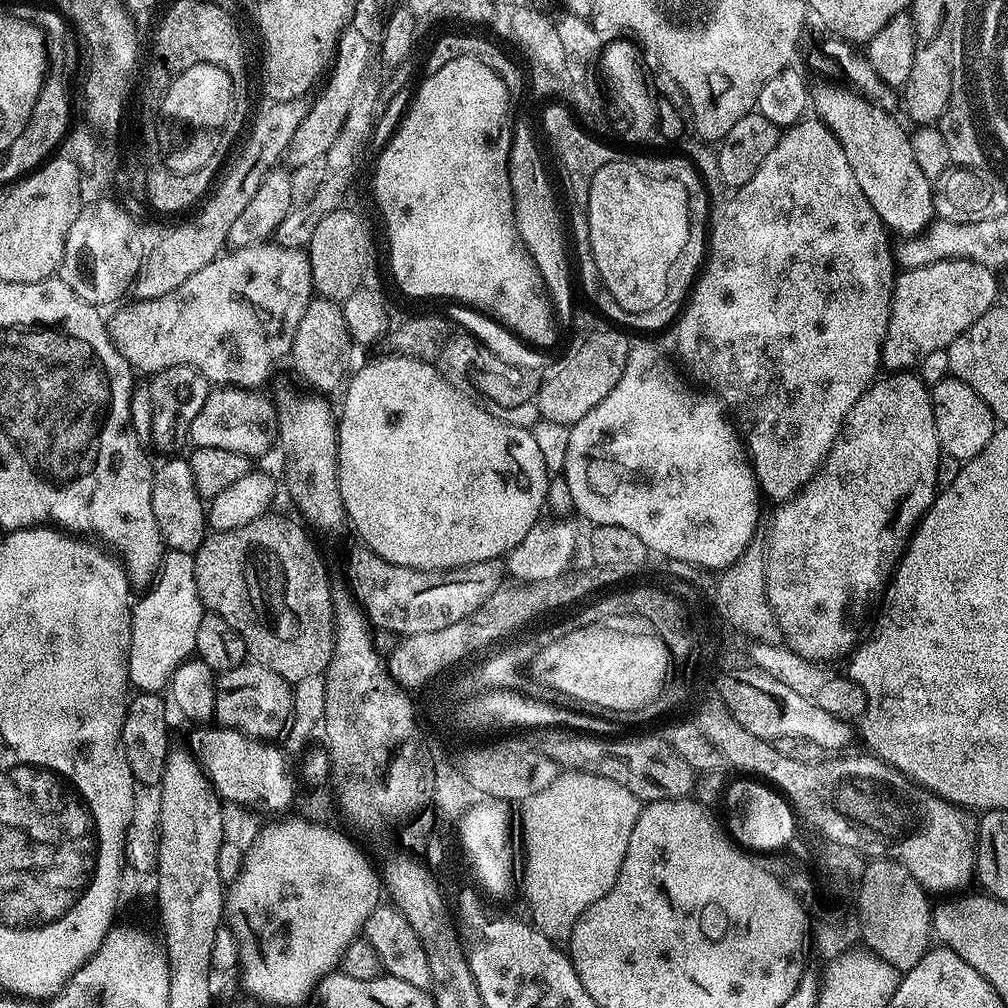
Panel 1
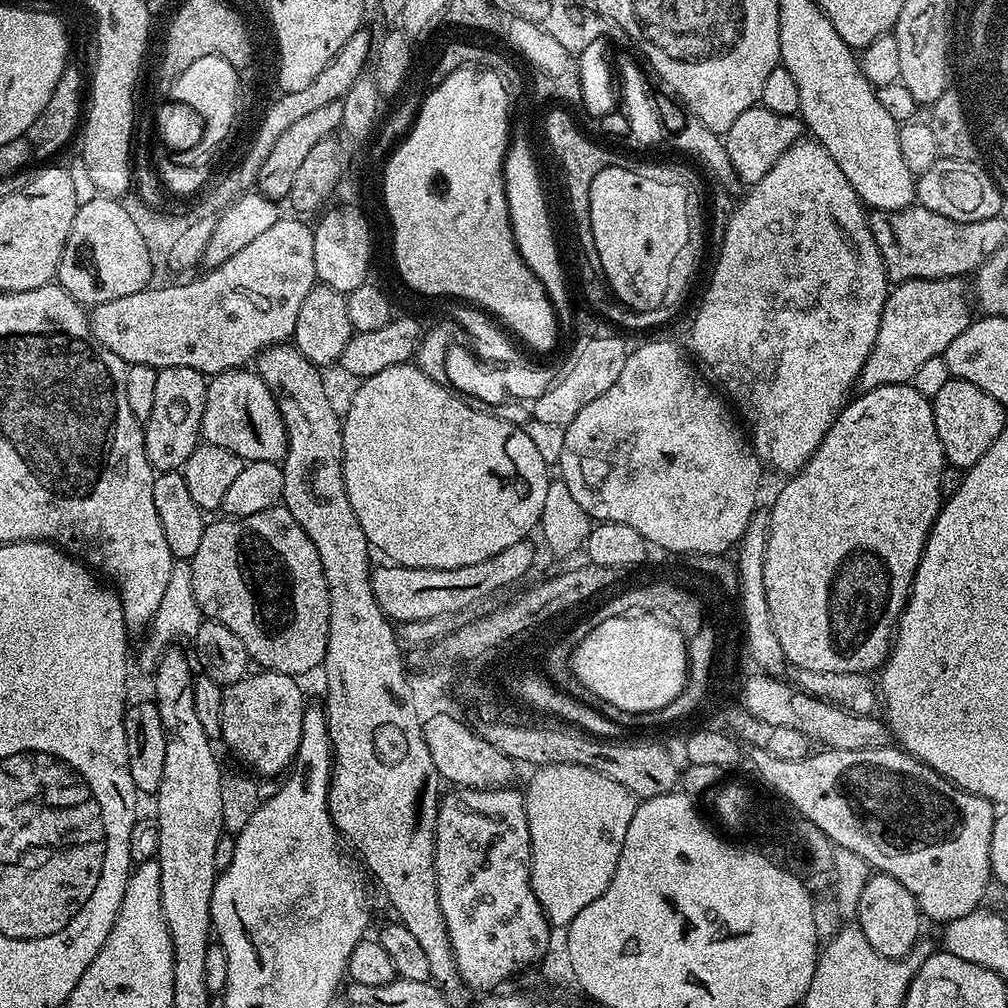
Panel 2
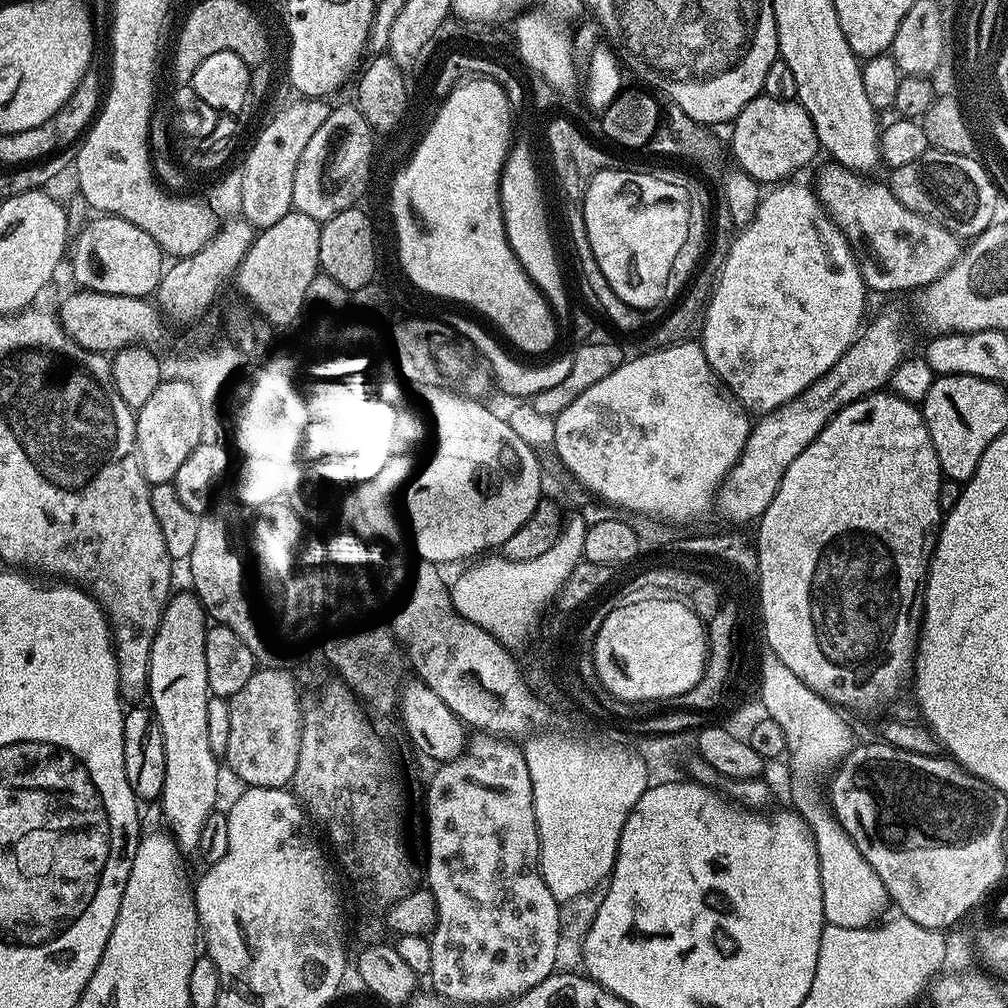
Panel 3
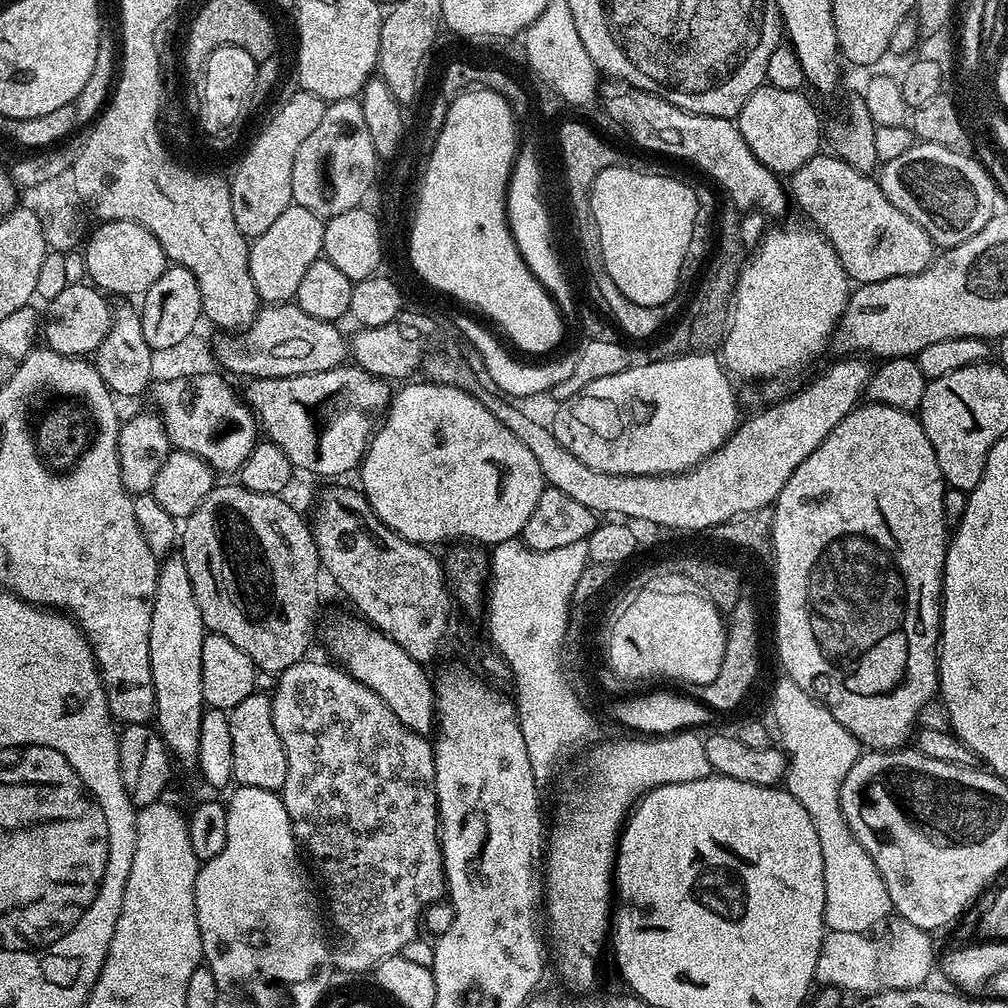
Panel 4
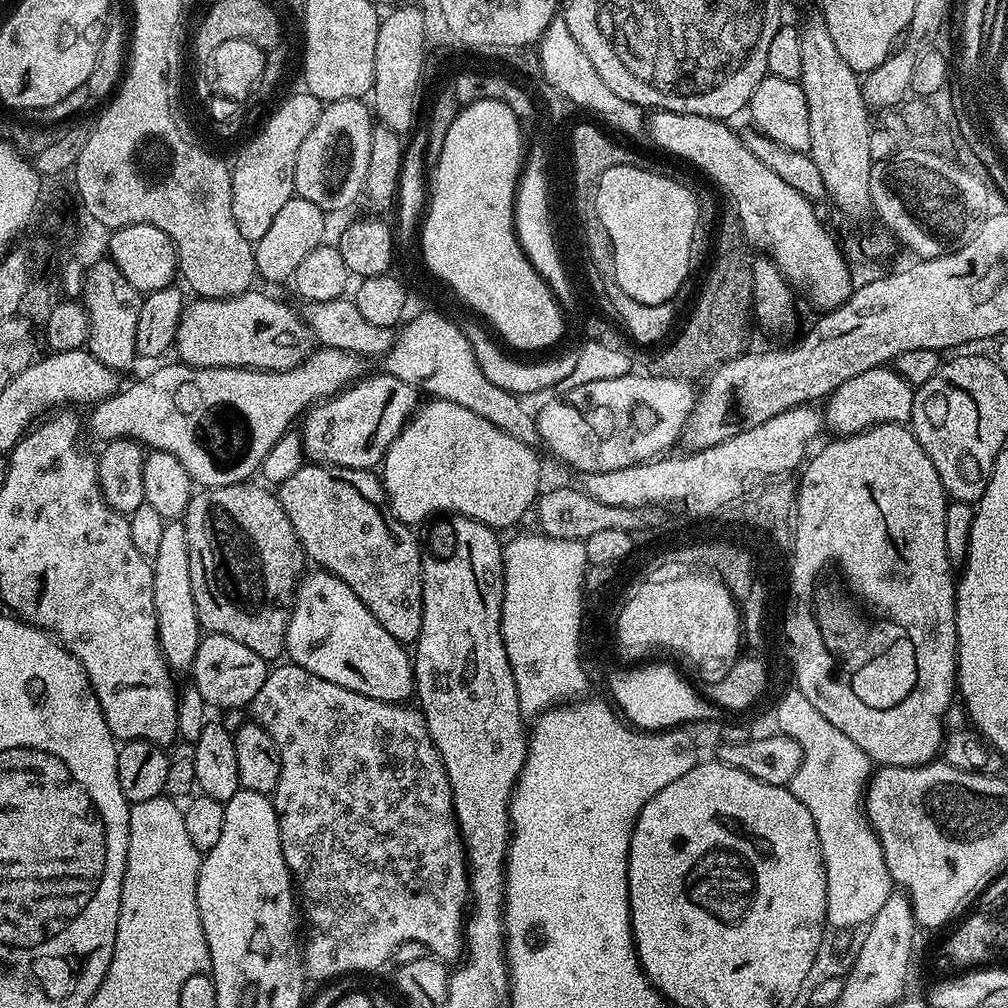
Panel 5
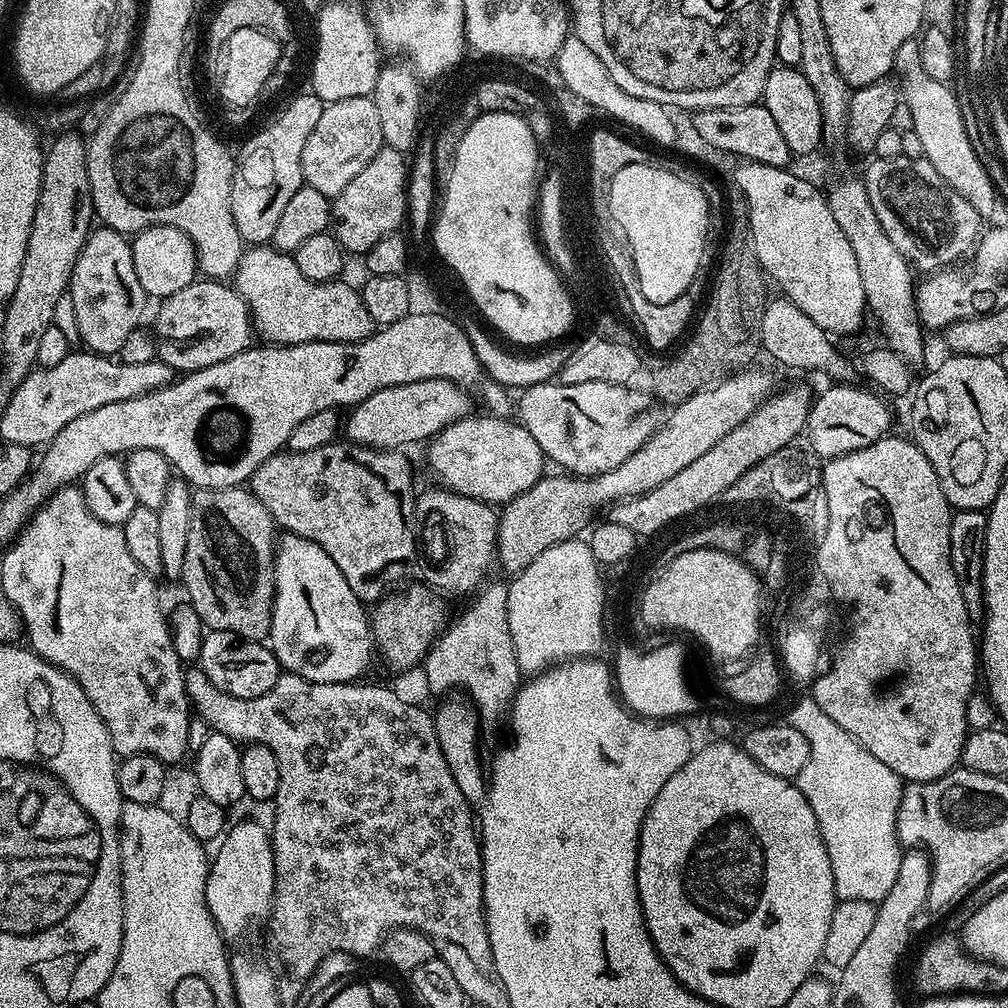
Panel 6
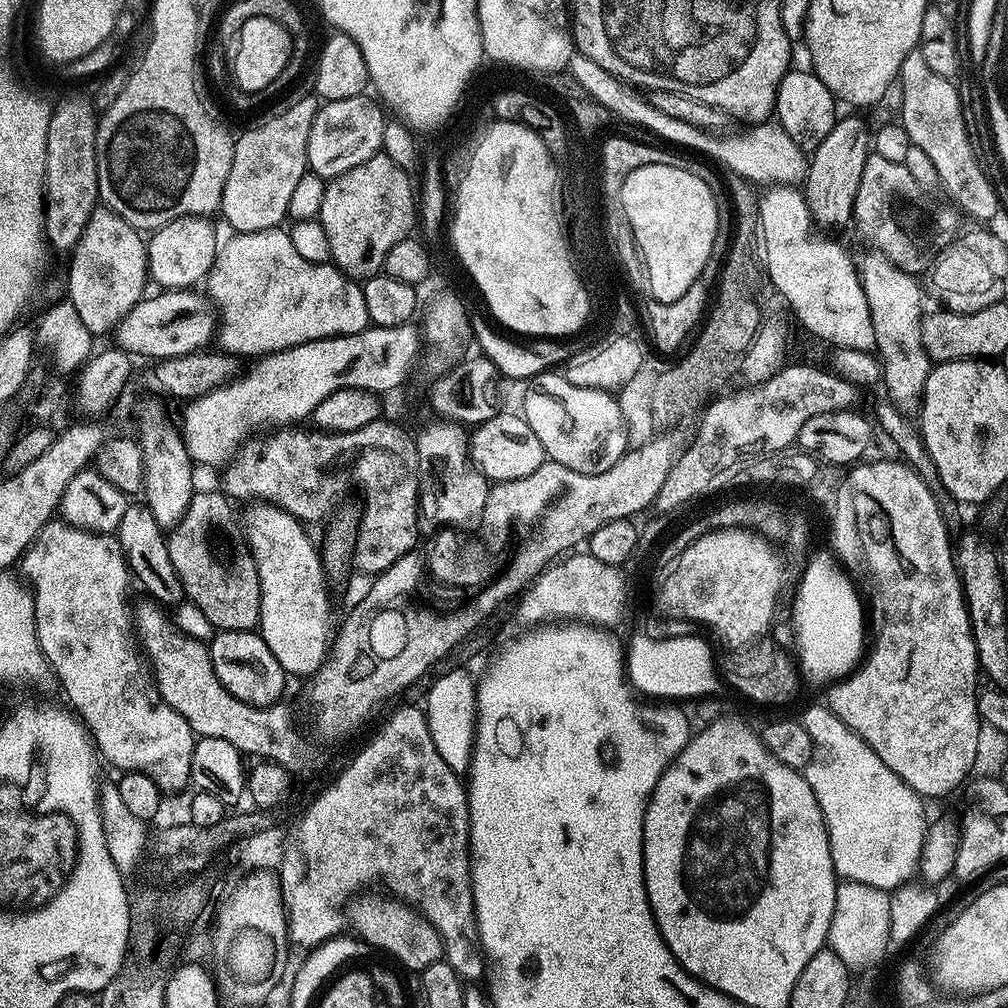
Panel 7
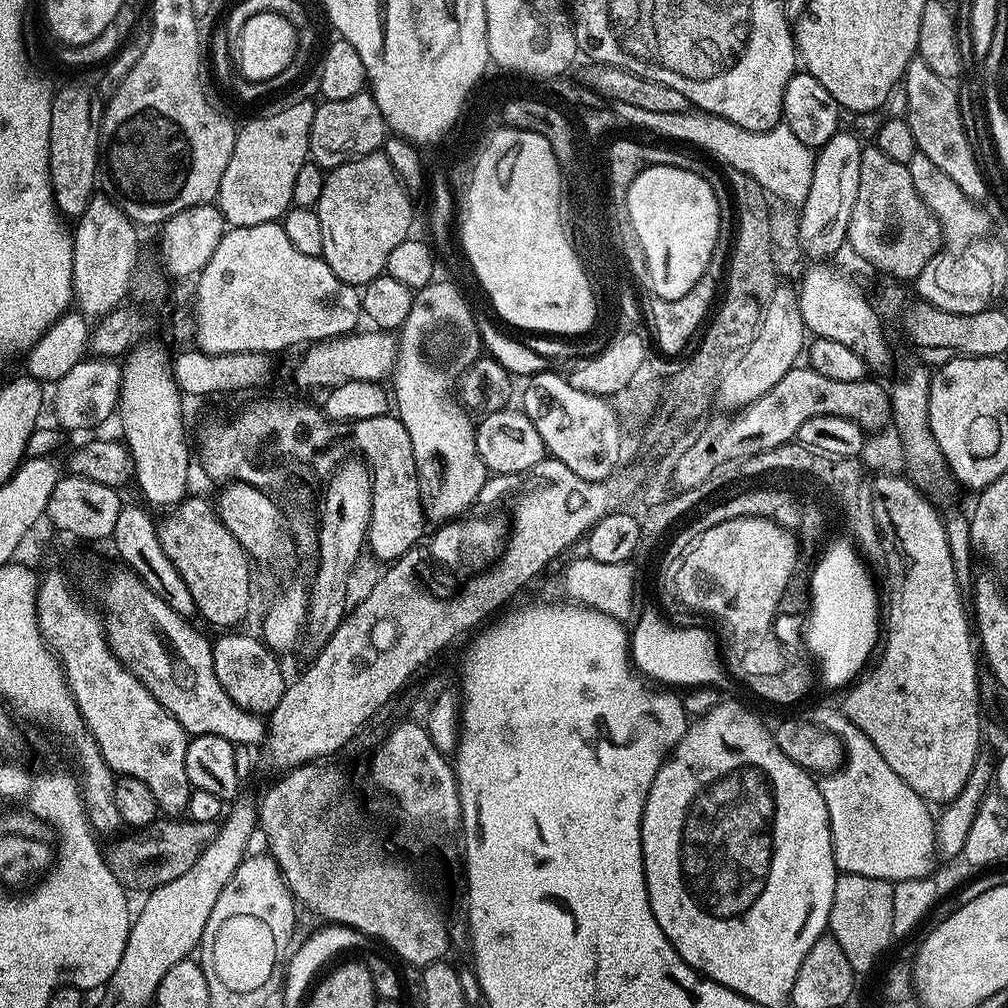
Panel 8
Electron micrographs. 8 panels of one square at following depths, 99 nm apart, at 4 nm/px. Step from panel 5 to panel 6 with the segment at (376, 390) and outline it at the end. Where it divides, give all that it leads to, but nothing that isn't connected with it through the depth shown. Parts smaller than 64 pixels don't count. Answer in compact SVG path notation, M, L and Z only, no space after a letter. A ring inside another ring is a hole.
M423 380L386 386L370 394L370 398L347 413L347 439L354 444L365 444L368 448L404 450L407 444L416 444L419 440L431 441L446 426L473 415L472 404L474 400L468 389L460 388L449 380Z

